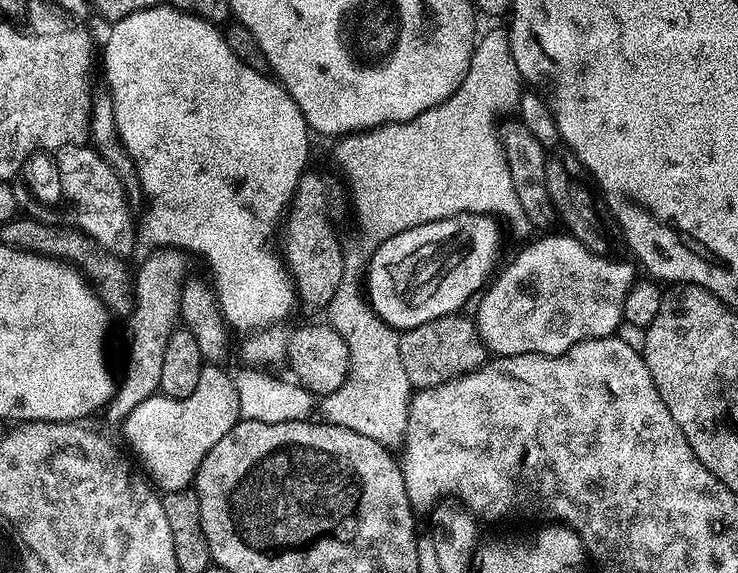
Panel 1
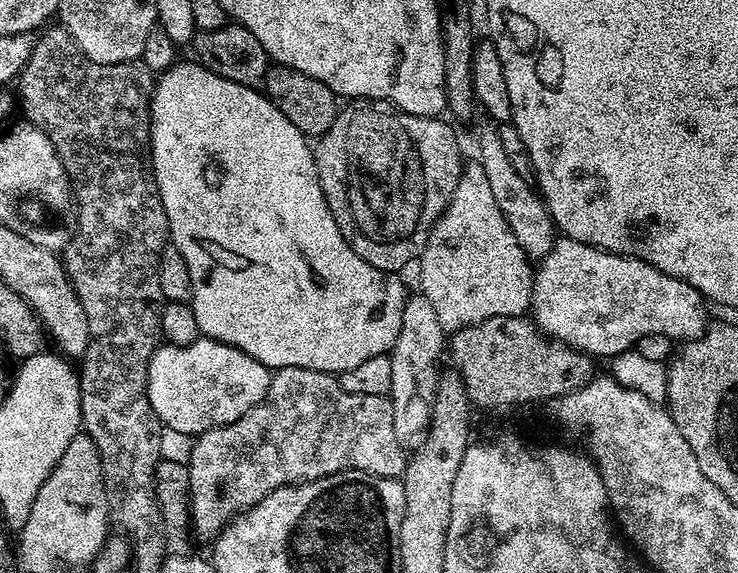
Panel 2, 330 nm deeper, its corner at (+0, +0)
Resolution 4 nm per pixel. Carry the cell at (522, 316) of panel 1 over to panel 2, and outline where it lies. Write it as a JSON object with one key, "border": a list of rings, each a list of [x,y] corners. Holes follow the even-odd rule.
{"border":[[[560,238],[539,261],[532,278],[531,319],[537,328],[554,340],[563,340],[580,352],[587,352],[593,358],[611,358],[635,349],[638,338],[645,334],[666,334],[674,342],[698,338],[709,323],[706,301],[694,286],[662,274],[654,266],[633,256],[620,256],[606,252],[577,240]]]}

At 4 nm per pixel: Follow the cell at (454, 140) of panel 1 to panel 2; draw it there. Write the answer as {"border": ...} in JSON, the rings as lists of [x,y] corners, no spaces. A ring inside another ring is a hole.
{"border":[[[479,162],[463,165],[452,201],[428,235],[419,264],[422,295],[434,306],[445,333],[486,318],[524,316],[531,309],[533,265],[498,208]]]}

